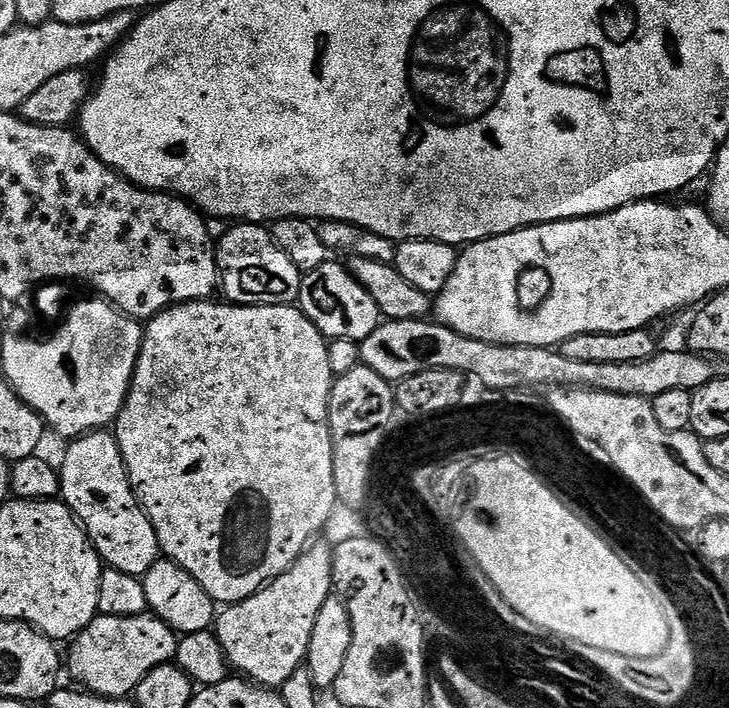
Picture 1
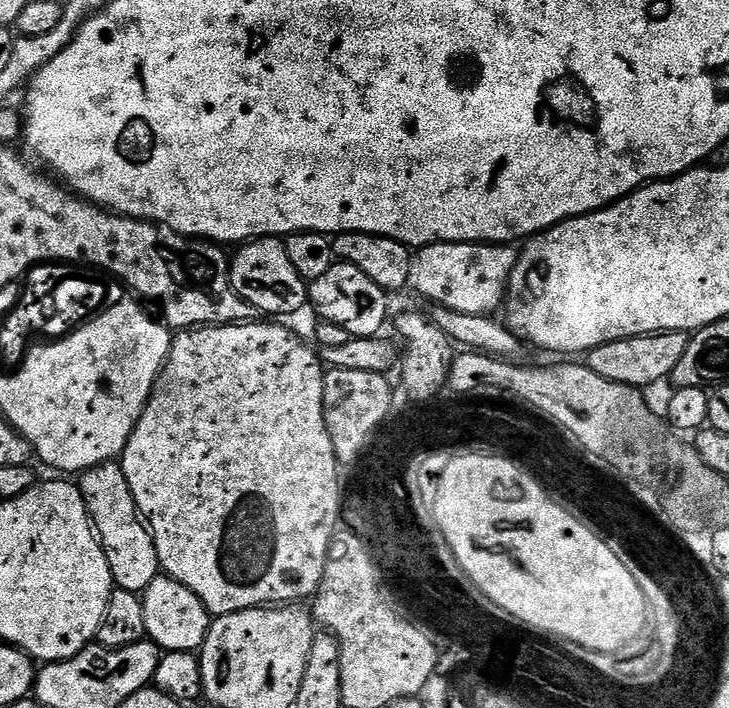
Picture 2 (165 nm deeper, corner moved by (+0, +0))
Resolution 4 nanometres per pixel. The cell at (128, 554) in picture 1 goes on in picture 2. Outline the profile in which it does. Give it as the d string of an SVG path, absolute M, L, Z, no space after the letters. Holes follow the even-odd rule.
M119 463L100 464L97 468L89 468L79 477L78 487L88 507L92 526L100 538L100 545L104 547L104 553L110 562L113 585L142 594L146 586L150 586L150 582L161 575L162 569L152 534L136 510L126 474L120 469Z

